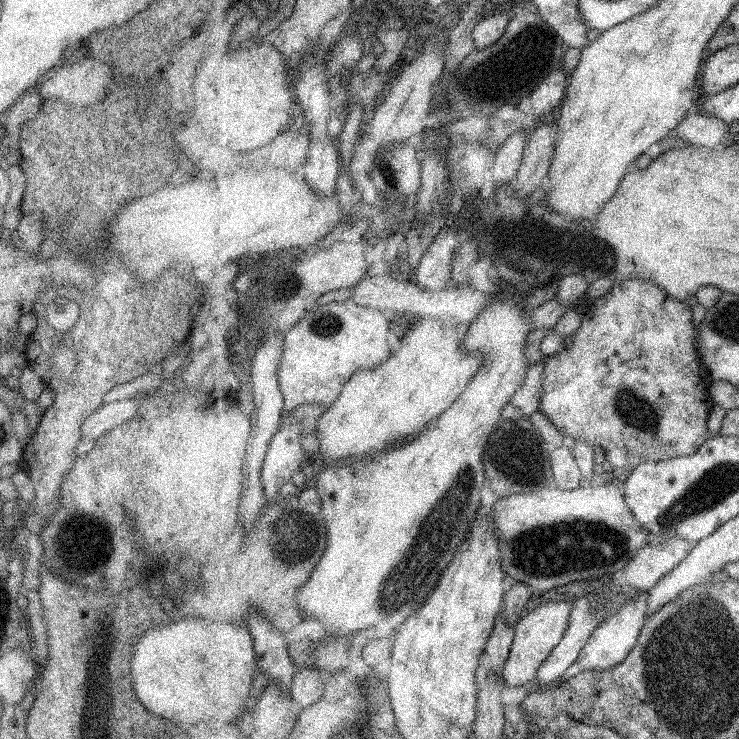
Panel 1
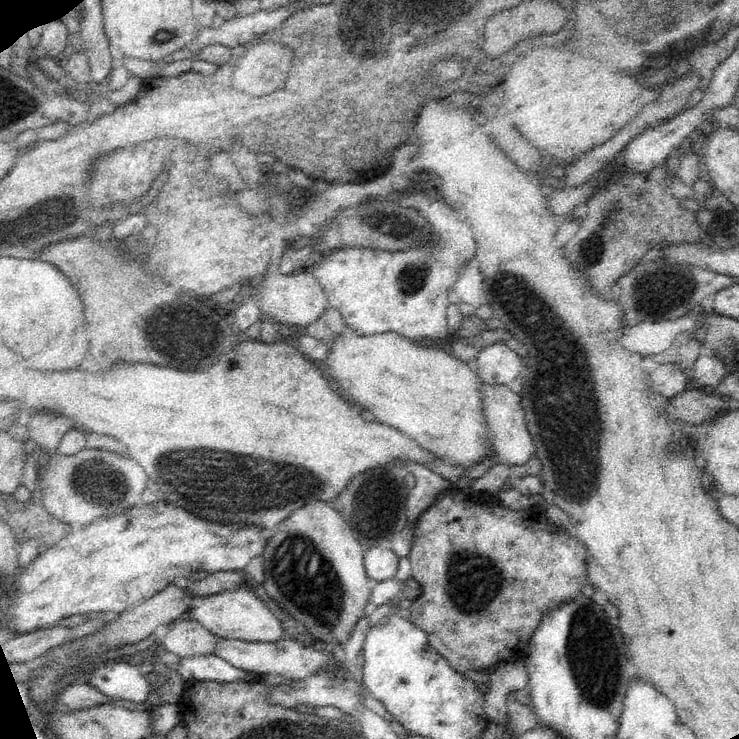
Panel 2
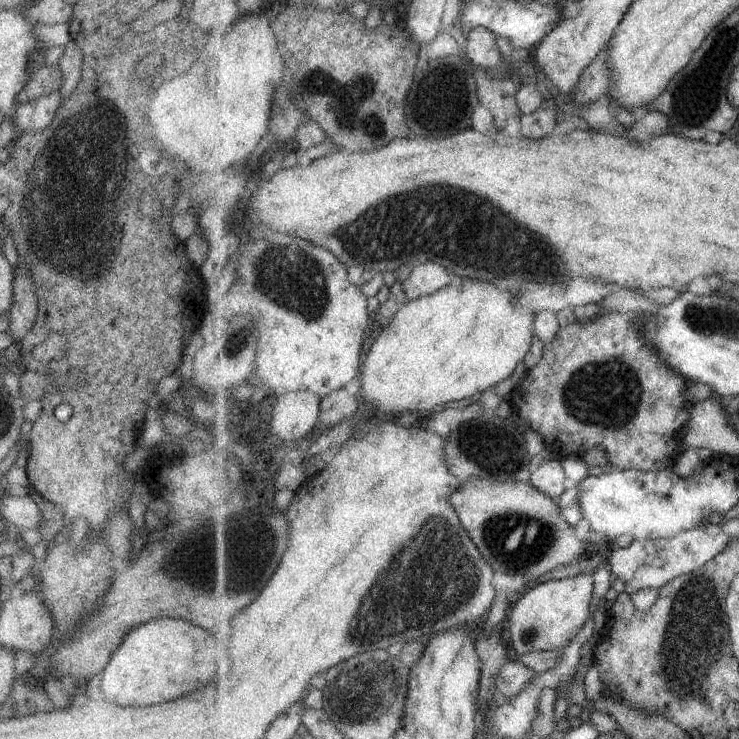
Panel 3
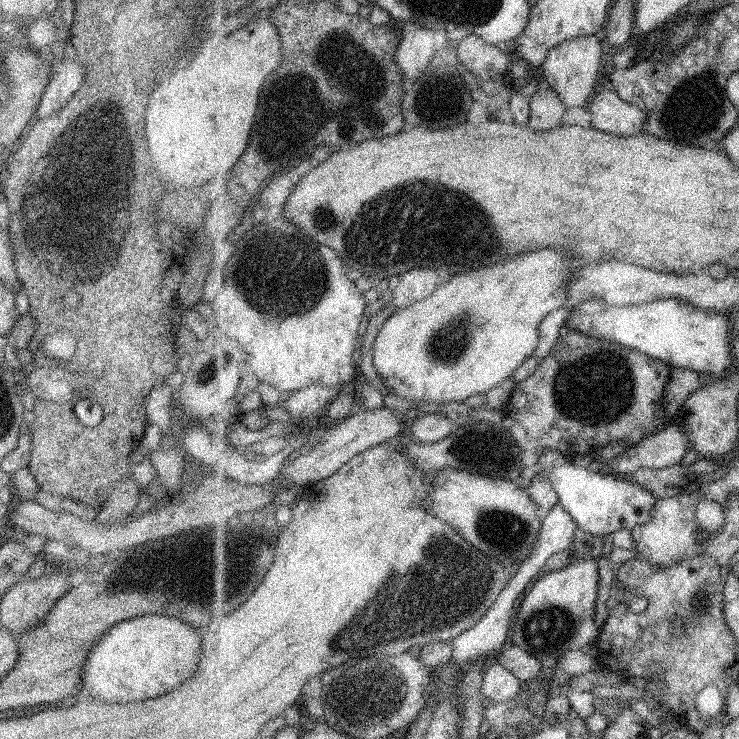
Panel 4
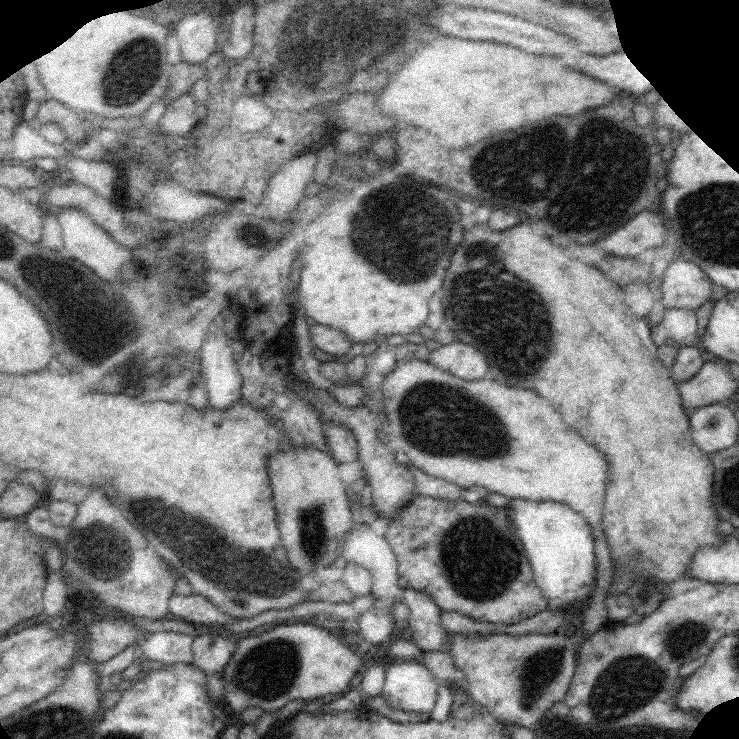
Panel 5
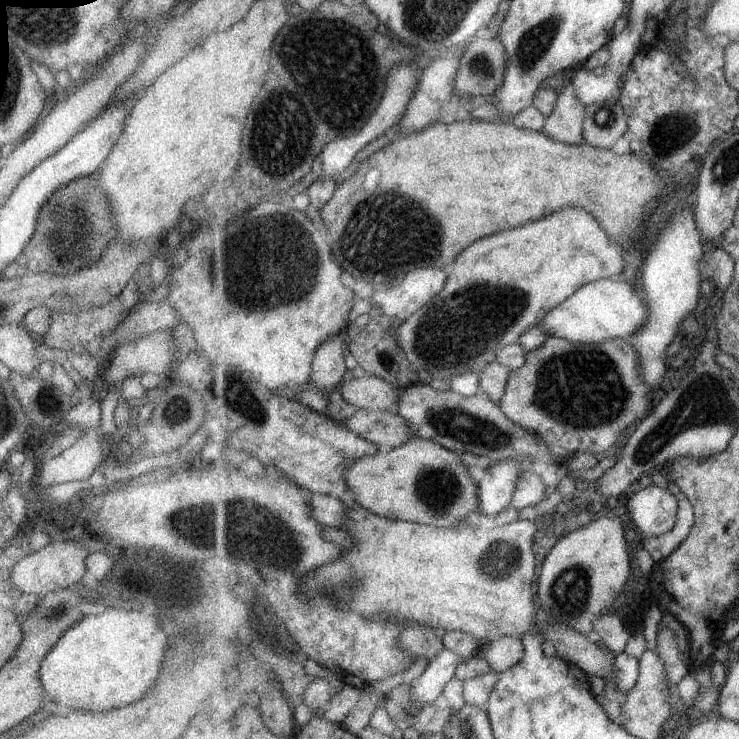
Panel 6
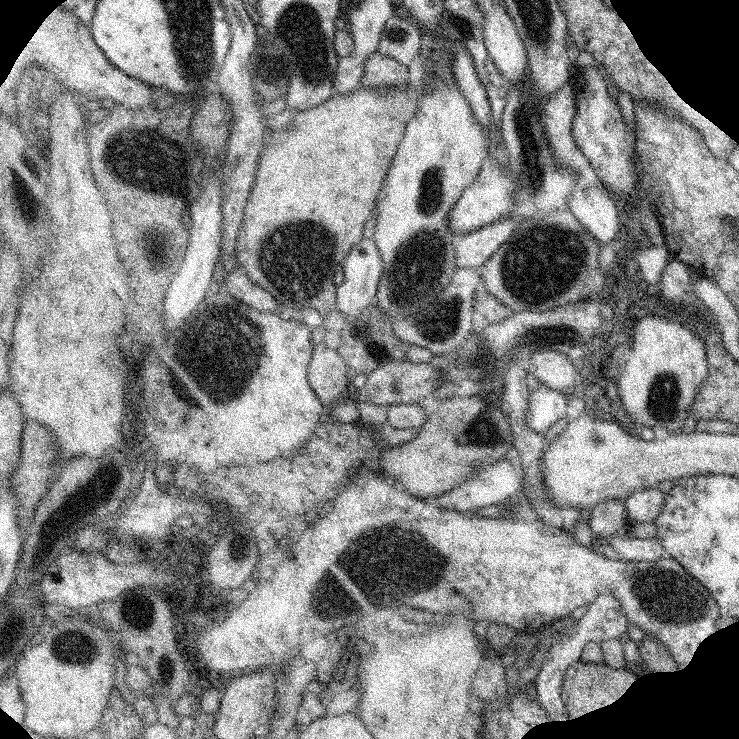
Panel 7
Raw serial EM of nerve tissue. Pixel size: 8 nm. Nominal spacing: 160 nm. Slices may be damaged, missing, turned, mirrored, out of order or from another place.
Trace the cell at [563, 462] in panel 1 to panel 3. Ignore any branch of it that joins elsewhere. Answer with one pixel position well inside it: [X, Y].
[550, 478]

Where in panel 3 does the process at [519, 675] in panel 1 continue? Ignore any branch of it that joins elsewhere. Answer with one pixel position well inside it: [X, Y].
[550, 616]

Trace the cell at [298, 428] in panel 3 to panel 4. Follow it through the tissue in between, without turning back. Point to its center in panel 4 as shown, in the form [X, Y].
[305, 404]

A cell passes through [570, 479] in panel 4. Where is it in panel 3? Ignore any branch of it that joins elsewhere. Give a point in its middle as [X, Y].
[648, 504]

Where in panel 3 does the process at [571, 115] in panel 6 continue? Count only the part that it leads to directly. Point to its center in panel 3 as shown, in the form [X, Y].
[568, 50]

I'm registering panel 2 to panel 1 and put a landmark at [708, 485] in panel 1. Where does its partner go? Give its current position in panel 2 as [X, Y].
[437, 702]

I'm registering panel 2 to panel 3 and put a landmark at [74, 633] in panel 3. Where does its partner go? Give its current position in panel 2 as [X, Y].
[18, 204]

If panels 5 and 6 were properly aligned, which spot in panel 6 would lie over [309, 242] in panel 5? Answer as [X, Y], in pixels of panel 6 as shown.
[230, 349]

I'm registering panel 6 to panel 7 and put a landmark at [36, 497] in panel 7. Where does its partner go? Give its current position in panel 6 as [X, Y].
[29, 263]

